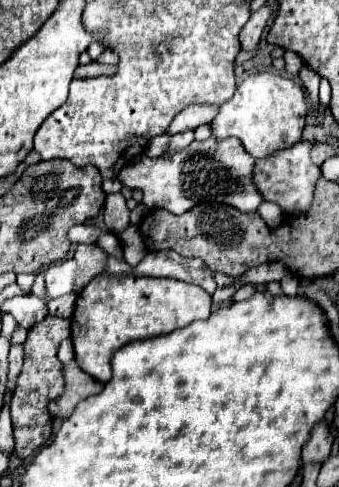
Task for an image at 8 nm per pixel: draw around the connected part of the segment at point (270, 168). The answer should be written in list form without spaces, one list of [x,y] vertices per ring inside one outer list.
[[[300,141],[294,147],[276,151],[274,155],[256,161],[254,181],[258,185],[258,191],[262,193],[262,197],[266,201],[280,205],[284,215],[294,215],[294,217],[306,215],[308,207],[312,205],[314,187],[316,187],[316,181],[322,177],[322,173],[320,173],[320,167],[316,167],[310,159],[310,147],[312,147],[312,143]]]

